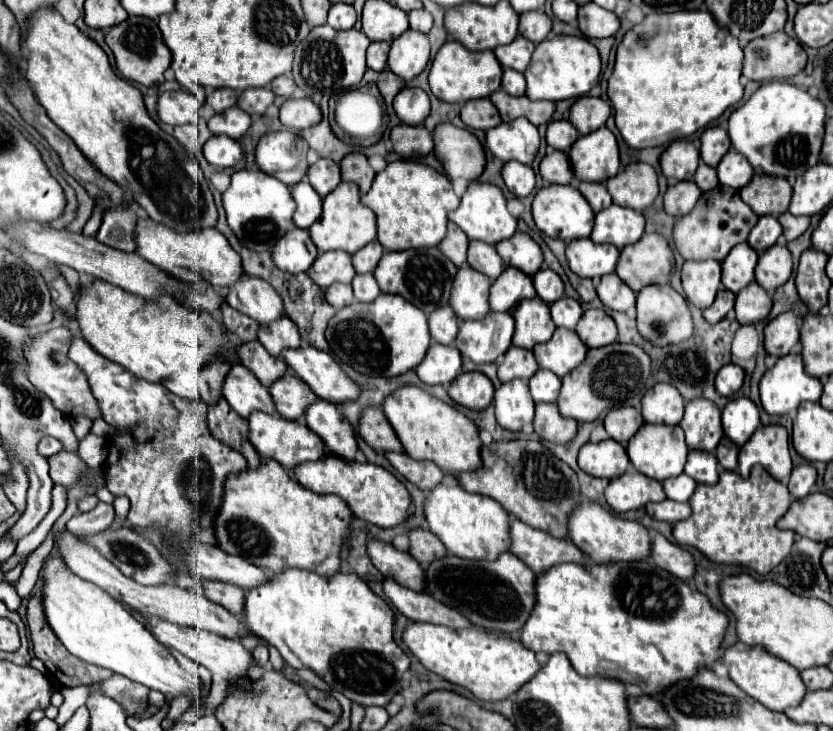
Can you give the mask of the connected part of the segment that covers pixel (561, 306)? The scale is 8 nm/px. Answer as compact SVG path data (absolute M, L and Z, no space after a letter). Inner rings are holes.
M562 297L560 301L552 303L550 311L552 311L552 321L556 323L556 327L564 327L564 329L576 329L582 317L580 303L568 297Z

